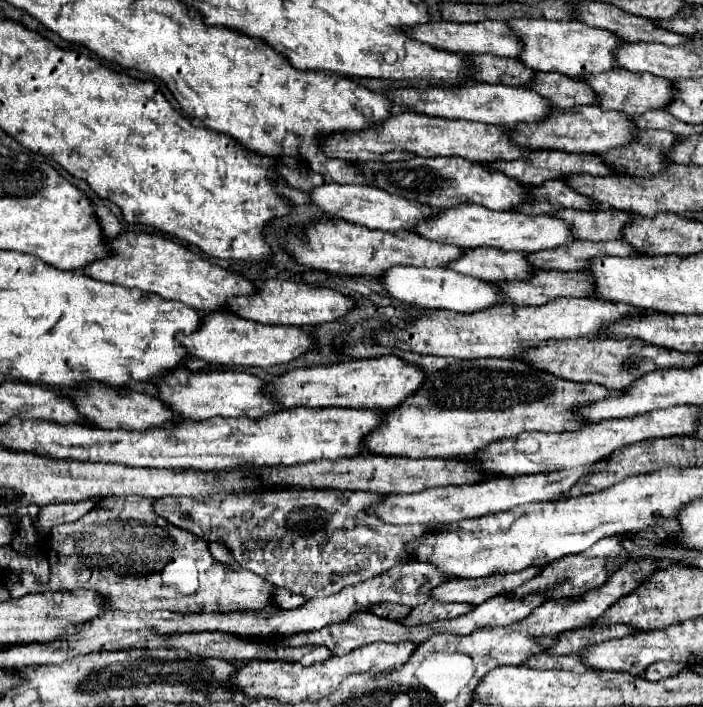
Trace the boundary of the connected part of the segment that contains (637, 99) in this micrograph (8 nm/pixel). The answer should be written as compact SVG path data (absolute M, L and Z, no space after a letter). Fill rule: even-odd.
M612 68L608 72L600 72L600 74L588 74L580 78L582 82L586 82L596 98L600 98L598 106L604 110L618 110L624 114L640 114L640 112L648 112L648 110L664 110L670 96L672 96L672 86L668 80L664 78L656 78L652 74L640 74L640 72L630 72L630 70L622 70L622 68Z

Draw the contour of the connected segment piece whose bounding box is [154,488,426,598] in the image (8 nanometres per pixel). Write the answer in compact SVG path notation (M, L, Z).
M280 488L266 492L246 492L246 494L220 494L208 498L188 498L188 496L160 496L154 498L154 512L168 520L170 524L184 528L208 542L224 544L236 562L262 576L274 586L292 590L306 598L324 598L340 592L344 586L366 582L390 566L400 564L400 548L410 536L420 536L426 526L420 528L396 528L388 526L376 516L368 516L364 508L384 496L376 496L360 490L298 490Z

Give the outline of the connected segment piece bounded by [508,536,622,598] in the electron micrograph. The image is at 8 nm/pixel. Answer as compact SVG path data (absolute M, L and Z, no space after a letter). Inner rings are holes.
M608 536L600 542L596 542L592 548L580 552L580 554L572 554L572 556L564 556L562 560L552 560L548 562L532 580L528 580L528 584L524 582L522 586L514 588L514 592L508 592L510 598L526 598L528 594L544 594L546 598L572 598L572 596L580 596L592 588L600 588L606 580L608 580L608 572L602 570L604 566L604 556L610 552L618 552L622 550L622 538L620 536ZM548 586L552 586L552 590L548 590Z

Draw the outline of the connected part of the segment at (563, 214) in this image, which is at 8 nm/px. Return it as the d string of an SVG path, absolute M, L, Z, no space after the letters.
M600 208L600 210L558 210L554 212L556 218L564 220L572 236L576 240L590 240L590 242L606 242L606 240L620 240L622 226L630 220L630 216L622 210L614 208Z

